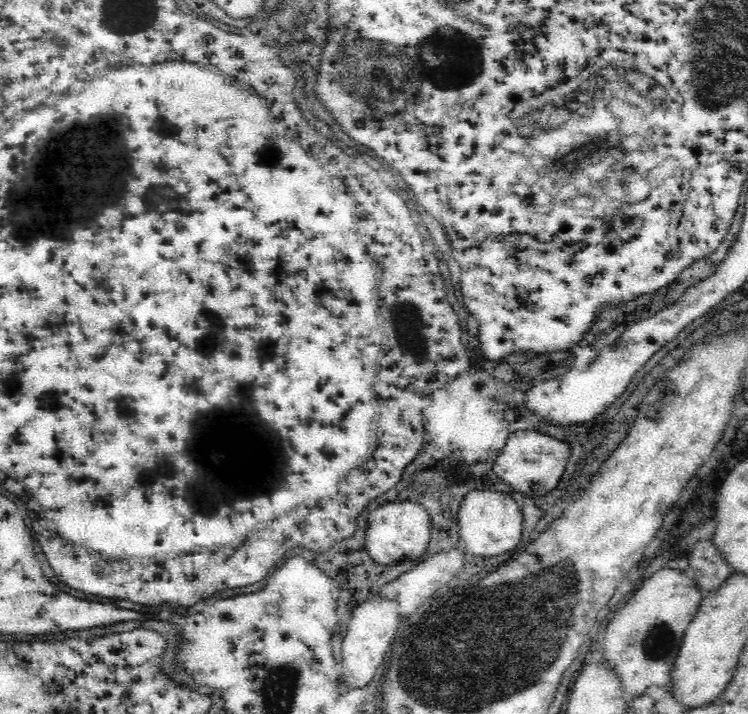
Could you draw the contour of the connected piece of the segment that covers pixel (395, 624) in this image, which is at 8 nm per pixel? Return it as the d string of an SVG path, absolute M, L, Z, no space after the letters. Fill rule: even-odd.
M372 598L372 600L362 602L354 610L354 618L350 622L348 634L342 644L344 646L344 670L346 670L346 680L350 682L350 686L360 686L374 678L378 666L384 662L386 652L404 620L400 614L400 606L397 599Z

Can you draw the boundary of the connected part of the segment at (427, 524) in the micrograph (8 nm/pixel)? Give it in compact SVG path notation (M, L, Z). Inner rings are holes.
M400 500L400 502L388 502L380 506L370 516L370 528L368 528L368 552L372 558L382 564L398 564L404 560L416 560L424 556L428 544L432 540L432 516L430 512L414 500Z

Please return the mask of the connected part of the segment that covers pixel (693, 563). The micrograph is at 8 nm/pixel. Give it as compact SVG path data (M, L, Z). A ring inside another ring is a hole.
M700 542L694 548L694 552L688 556L688 564L685 572L702 599L709 596L710 592L717 592L730 576L730 570L714 554L708 542Z

